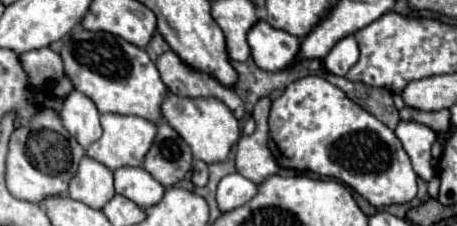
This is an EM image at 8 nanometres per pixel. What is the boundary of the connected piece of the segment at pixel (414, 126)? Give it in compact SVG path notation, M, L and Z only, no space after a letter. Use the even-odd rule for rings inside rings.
M404 120L398 122L394 132L400 138L404 150L408 152L414 172L428 182L434 176L430 160L432 160L432 144L436 140L436 132L426 124L404 122Z

